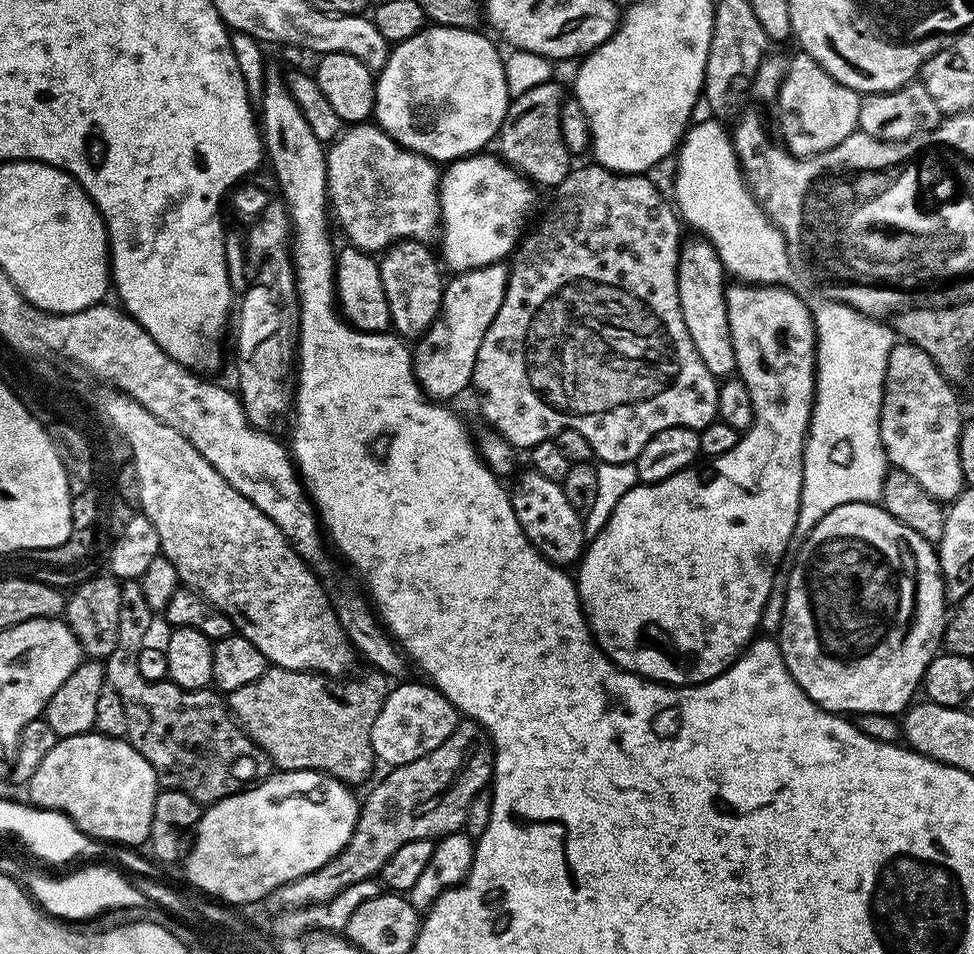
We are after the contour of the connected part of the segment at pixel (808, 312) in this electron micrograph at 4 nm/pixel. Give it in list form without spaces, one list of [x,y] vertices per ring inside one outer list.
[[[732,282],[727,285],[726,314],[734,346],[736,372],[738,379],[746,382],[746,390],[750,390],[750,402],[754,406],[752,425],[741,435],[734,450],[726,450],[726,454],[718,454],[691,468],[683,468],[678,474],[657,484],[638,483],[635,488],[630,489],[614,507],[605,528],[596,537],[587,541],[584,554],[578,561],[580,576],[578,575],[576,580],[576,591],[580,593],[580,607],[584,609],[588,627],[591,628],[597,645],[617,668],[669,686],[704,684],[707,680],[722,675],[757,635],[760,615],[764,612],[772,583],[778,578],[776,567],[779,566],[788,543],[796,536],[804,477],[804,441],[808,438],[808,421],[812,419],[812,402],[816,390],[816,324],[812,320],[812,313],[813,309],[807,308],[788,286],[765,286],[743,282]]]

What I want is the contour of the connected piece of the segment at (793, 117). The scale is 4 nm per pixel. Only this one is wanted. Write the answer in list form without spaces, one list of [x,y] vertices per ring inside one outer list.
[[[796,50],[787,61],[784,77],[780,80],[780,93],[774,107],[780,111],[778,136],[785,148],[794,156],[813,156],[845,140],[858,128],[861,93],[842,86],[810,54]]]

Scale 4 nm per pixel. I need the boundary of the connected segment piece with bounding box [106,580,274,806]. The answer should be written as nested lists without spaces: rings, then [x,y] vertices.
[[[125,580],[120,589],[122,614],[118,626],[118,646],[114,646],[106,661],[106,684],[107,687],[118,690],[118,698],[122,698],[122,706],[126,706],[126,739],[138,750],[138,754],[142,754],[142,758],[146,758],[146,762],[150,762],[150,766],[154,766],[159,787],[190,794],[190,798],[197,804],[207,806],[236,792],[242,792],[261,778],[267,777],[274,768],[272,761],[237,724],[225,697],[219,691],[211,687],[180,688],[169,679],[147,680],[138,674],[138,654],[142,647],[140,624],[150,623],[154,612],[146,602],[146,594],[142,594],[139,582]]]

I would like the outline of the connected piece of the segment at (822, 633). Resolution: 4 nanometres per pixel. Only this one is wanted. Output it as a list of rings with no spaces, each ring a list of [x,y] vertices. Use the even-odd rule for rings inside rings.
[[[854,502],[846,506],[838,506],[822,518],[810,530],[808,535],[799,541],[800,549],[796,552],[796,561],[786,575],[784,586],[784,617],[778,633],[778,643],[782,650],[784,665],[798,682],[807,696],[814,703],[830,712],[837,714],[863,714],[866,712],[881,712],[887,716],[903,713],[913,703],[912,695],[921,687],[924,671],[938,648],[946,623],[946,597],[944,594],[944,576],[940,573],[940,560],[936,557],[936,549],[929,541],[923,540],[910,526],[902,526],[898,518],[894,518],[879,503],[863,504]]]

